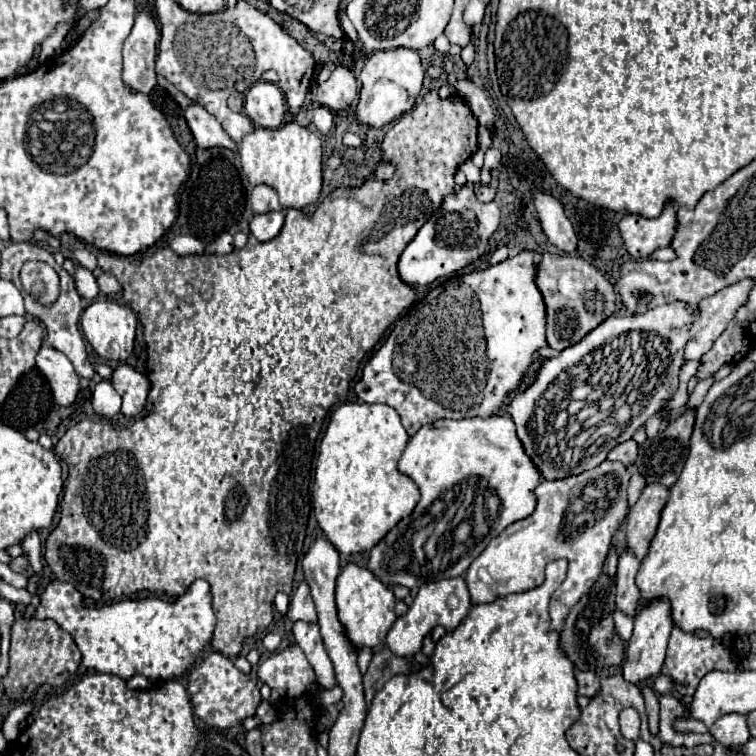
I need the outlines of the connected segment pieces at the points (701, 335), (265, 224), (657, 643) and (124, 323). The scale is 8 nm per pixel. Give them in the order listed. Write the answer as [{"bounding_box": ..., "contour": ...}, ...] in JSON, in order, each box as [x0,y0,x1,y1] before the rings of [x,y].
[{"bounding_box":[683,282,753,362],"contour":[[[739,282],[699,302],[697,310],[699,310],[699,318],[703,320],[703,328],[689,338],[685,346],[685,354],[683,354],[685,362],[699,360],[701,354],[711,350],[713,342],[721,336],[721,332],[725,330],[725,326],[731,322],[733,314],[737,312],[737,306],[745,302],[749,286],[753,286],[753,282]]]},{"bounding_box":[251,210,283,242],"contour":[[[273,210],[273,212],[265,212],[265,214],[257,214],[251,220],[251,234],[259,240],[259,242],[267,242],[273,240],[281,226],[283,226],[283,212],[281,210]]]},{"bounding_box":[623,598,673,684],"contour":[[[655,598],[651,602],[647,602],[645,608],[639,610],[639,614],[635,616],[635,630],[629,640],[625,664],[623,664],[623,678],[627,682],[637,684],[637,682],[641,682],[649,676],[657,676],[661,672],[671,630],[673,630],[673,618],[671,618],[671,602],[667,598]]]},{"bounding_box":[81,298,137,364],"contour":[[[99,298],[91,302],[85,312],[81,314],[81,330],[87,338],[87,342],[93,346],[93,350],[109,360],[111,364],[125,362],[125,358],[133,352],[133,340],[135,340],[135,330],[137,330],[137,318],[133,310],[125,304],[119,304],[113,298]]]}]

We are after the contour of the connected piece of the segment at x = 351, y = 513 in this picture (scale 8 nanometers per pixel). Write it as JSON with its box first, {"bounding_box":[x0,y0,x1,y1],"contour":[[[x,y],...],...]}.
{"bounding_box":[313,402,421,552],"contour":[[[347,402],[333,412],[321,442],[313,508],[323,534],[339,552],[369,552],[417,506],[421,498],[417,484],[397,468],[407,440],[399,414],[391,406]]]}

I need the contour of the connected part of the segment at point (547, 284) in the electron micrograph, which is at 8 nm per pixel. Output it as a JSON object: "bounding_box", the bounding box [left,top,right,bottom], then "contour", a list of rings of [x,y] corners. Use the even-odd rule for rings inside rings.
{"bounding_box":[537,254,617,350],"contour":[[[543,254],[537,268],[537,286],[547,306],[547,342],[555,350],[565,350],[581,342],[617,308],[613,284],[593,264],[589,264],[587,260],[581,260],[579,264],[579,258],[575,256]],[[585,294],[587,294],[587,306],[585,306]]]}

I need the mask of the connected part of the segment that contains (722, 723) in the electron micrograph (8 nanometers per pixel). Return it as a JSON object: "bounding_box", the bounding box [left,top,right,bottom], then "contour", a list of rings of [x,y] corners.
{"bounding_box":[709,714,751,748],"contour":[[[725,714],[725,716],[721,716],[709,728],[709,732],[725,748],[739,748],[751,738],[749,728],[747,728],[747,720],[745,720],[743,714]]]}

